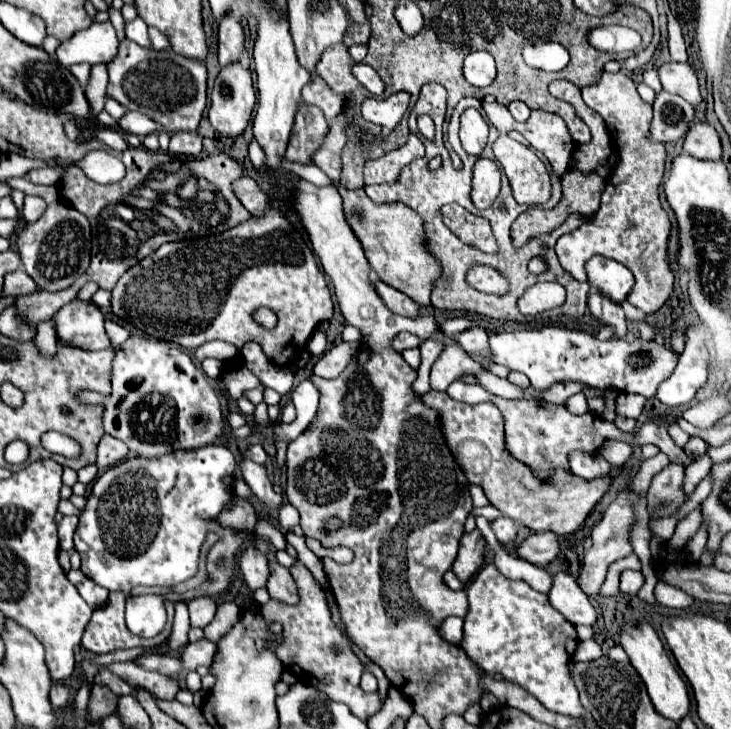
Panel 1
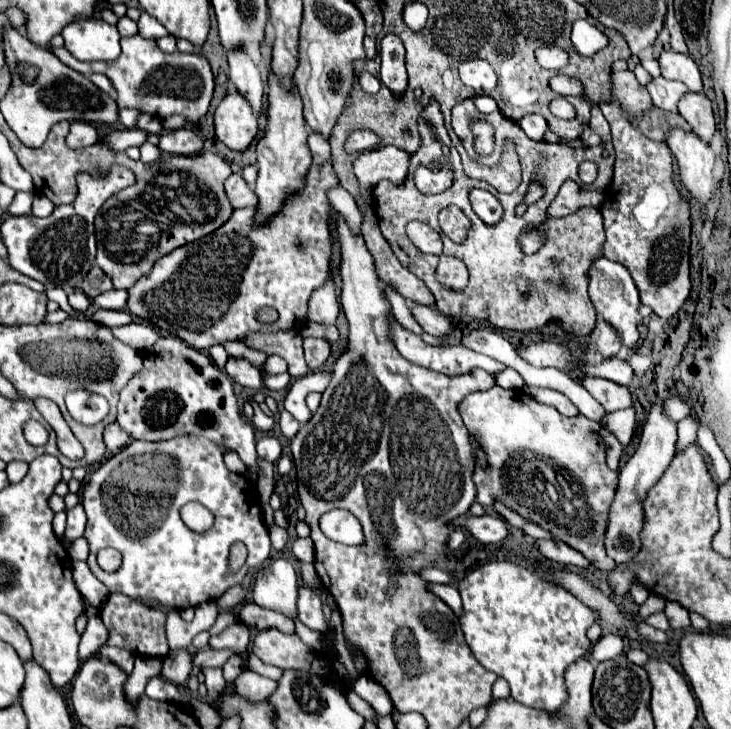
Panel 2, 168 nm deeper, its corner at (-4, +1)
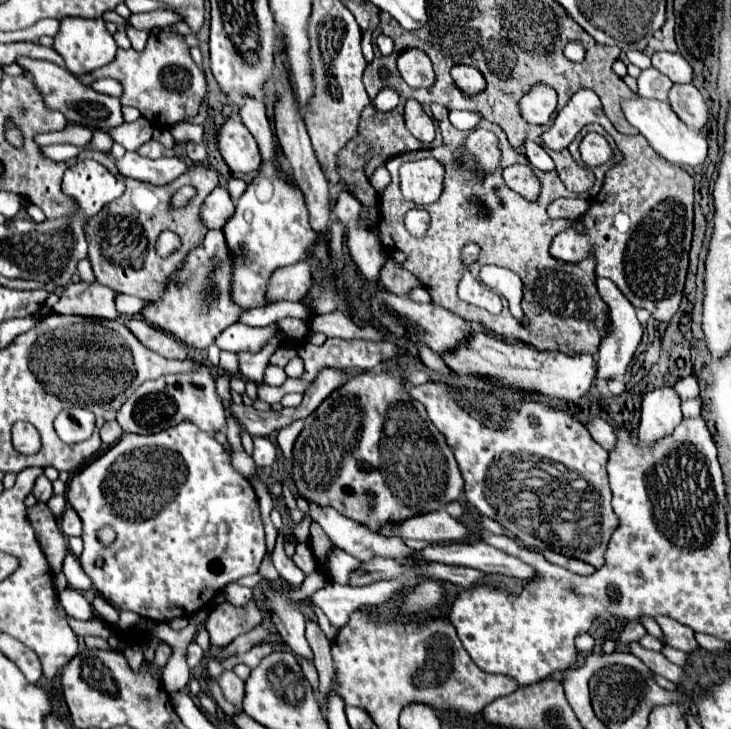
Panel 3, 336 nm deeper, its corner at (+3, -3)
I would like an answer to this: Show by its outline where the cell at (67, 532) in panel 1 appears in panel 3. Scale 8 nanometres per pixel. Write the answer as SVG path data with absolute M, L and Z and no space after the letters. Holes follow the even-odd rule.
M66 508L62 518L60 518L60 530L64 532L64 536L80 536L82 534L82 520L76 514L74 508Z

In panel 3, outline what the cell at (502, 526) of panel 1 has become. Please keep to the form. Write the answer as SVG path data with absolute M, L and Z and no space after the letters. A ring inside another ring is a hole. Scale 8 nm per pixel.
M444 508L434 512L418 514L400 522L386 522L380 530L382 536L396 536L396 538L412 538L412 540L426 540L430 544L448 542L448 540L464 540L468 536L468 528L452 518Z

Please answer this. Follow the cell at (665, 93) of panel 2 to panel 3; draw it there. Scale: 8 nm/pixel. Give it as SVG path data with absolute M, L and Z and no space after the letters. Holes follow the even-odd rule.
M652 66L642 70L642 74L638 76L638 94L640 96L650 96L650 98L666 100L670 88L672 88L670 78L662 76L662 72L658 72Z

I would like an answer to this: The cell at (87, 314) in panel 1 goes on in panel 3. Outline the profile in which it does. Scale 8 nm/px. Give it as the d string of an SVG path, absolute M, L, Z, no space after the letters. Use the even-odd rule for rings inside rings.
M130 318L126 320L126 326L138 336L138 340L142 340L142 344L146 344L150 350L166 356L166 358L178 358L178 360L186 360L190 358L190 350L186 344L178 342L174 336L170 336L168 332L152 326L150 322L146 322L144 318Z

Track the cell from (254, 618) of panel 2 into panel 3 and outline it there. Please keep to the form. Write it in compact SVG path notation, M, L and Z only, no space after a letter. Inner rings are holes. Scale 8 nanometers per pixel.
M294 654L294 657L298 660L302 668L304 677L308 680L313 690L318 691L319 690L319 677L318 677L317 670L314 666L314 663L306 660L305 658L300 658L300 656L296 656L296 654Z

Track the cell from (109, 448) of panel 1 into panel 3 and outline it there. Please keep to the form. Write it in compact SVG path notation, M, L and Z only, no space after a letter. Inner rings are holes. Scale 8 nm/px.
M110 420L100 428L100 436L102 436L102 442L106 446L114 446L122 436L122 428L120 428L120 424L116 420Z

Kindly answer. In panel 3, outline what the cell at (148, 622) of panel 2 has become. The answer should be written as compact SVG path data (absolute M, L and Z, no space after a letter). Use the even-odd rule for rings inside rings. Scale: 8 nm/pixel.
M94 596L92 606L100 612L100 616L102 616L102 620L104 620L104 622L114 624L114 622L118 620L118 610L116 610L112 604L108 604L106 600L102 600L102 596Z

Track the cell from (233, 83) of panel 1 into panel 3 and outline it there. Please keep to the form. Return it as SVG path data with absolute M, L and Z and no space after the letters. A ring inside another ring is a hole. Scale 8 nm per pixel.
M230 118L220 128L218 148L232 172L250 174L250 172L258 172L262 166L258 144L240 118Z

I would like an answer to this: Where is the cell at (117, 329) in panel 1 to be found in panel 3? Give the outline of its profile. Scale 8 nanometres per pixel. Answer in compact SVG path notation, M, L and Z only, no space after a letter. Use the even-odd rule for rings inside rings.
M76 280L62 290L54 312L94 318L116 318L118 312L114 308L114 298L116 292L106 284Z

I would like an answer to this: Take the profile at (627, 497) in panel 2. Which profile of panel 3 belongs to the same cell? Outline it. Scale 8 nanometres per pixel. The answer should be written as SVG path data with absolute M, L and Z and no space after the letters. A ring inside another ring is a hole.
M660 386L648 392L642 400L642 420L638 440L642 446L650 446L654 440L668 436L682 420L680 396L674 386Z

